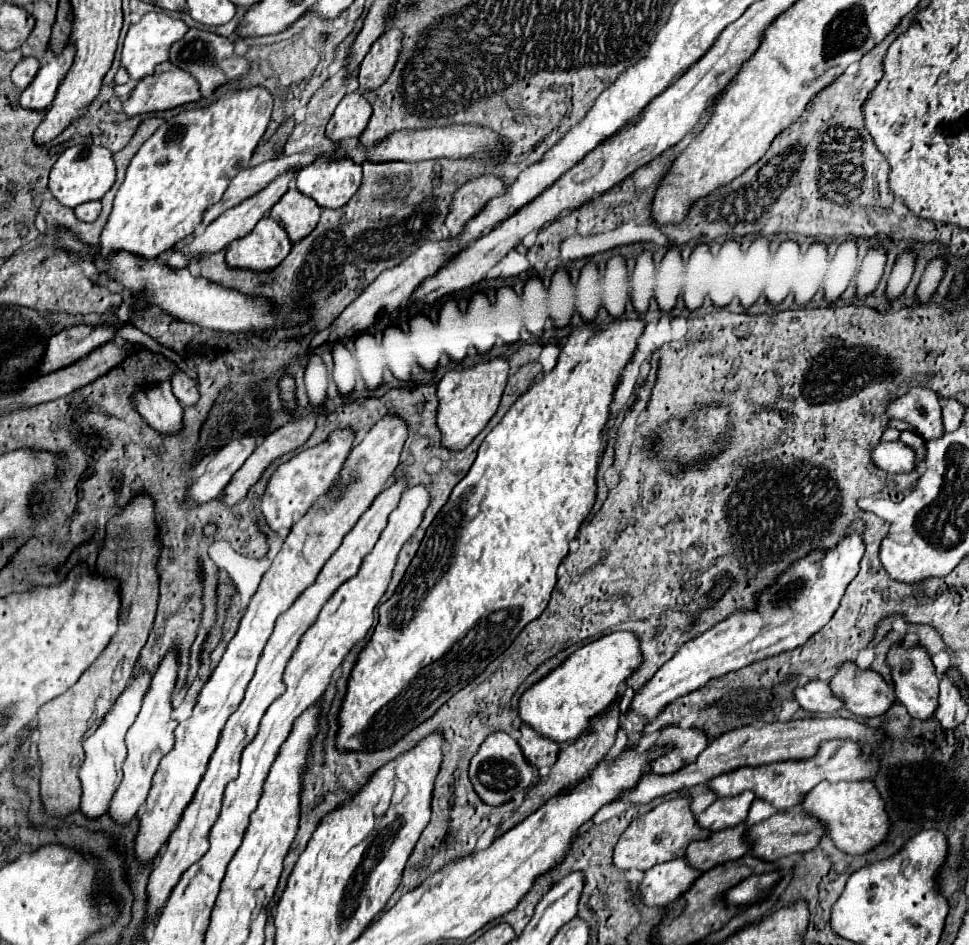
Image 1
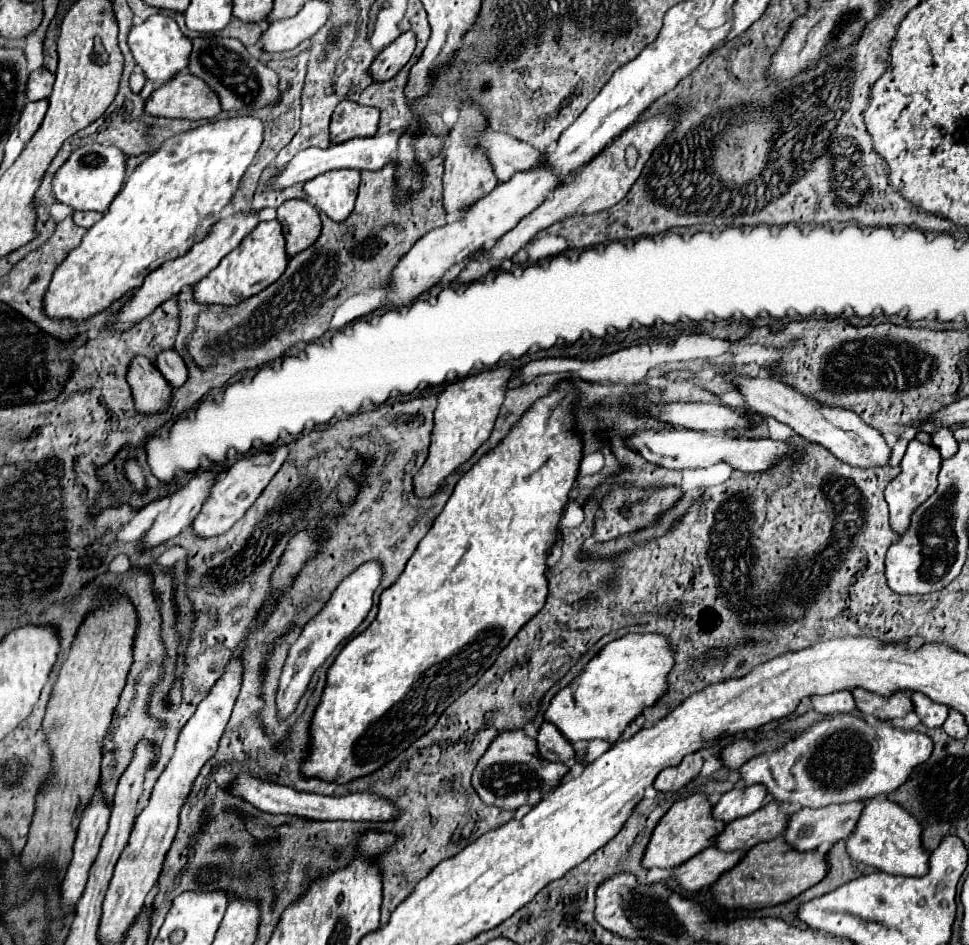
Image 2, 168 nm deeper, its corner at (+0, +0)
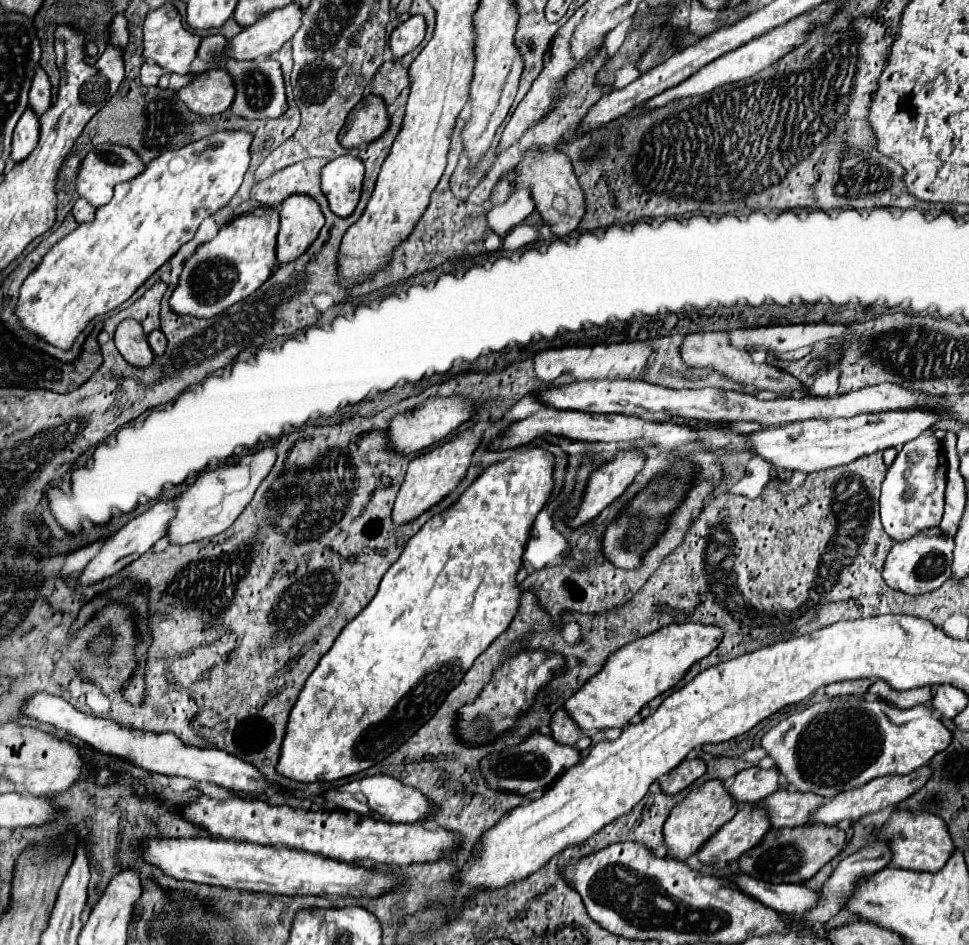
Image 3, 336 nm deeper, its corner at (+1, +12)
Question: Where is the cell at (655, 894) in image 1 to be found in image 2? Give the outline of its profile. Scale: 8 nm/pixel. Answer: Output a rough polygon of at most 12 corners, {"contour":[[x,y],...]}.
{"contour":[[705,848],[671,874],[695,892],[739,864],[745,852]]}

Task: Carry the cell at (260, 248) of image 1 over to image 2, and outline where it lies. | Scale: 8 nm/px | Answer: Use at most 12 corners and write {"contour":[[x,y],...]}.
{"contour":[[277,220],[261,222],[193,286],[197,304],[235,306],[287,266]]}

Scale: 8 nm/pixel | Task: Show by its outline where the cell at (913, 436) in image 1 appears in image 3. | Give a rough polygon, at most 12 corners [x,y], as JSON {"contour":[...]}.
{"contour":[[934,434],[904,444],[882,482],[894,540],[938,526],[946,456]]}

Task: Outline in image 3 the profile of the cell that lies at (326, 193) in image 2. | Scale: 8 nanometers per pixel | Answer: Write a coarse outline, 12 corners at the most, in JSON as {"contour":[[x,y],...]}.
{"contour":[[340,156],[322,168],[322,192],[342,218],[358,204],[364,164]]}

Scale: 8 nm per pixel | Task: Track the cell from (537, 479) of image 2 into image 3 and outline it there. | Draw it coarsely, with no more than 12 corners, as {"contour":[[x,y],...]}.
{"contour":[[554,456],[408,540],[290,712],[276,770],[378,764],[510,626]]}

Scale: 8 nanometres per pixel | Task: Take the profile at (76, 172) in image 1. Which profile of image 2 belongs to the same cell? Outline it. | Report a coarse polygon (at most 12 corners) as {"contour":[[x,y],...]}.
{"contour":[[89,144],[53,178],[73,210],[105,212],[123,186],[127,156]]}

